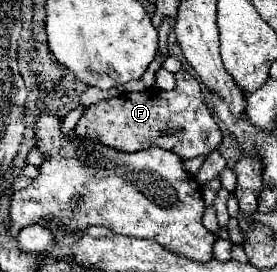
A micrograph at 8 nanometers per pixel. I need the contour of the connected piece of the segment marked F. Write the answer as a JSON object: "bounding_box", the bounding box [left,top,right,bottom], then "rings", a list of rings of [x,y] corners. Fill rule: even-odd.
{"bounding_box":[74,71,222,159],"rings":[[[178,71],[176,87],[172,91],[160,91],[150,87],[142,93],[124,93],[108,101],[90,105],[74,133],[78,139],[94,139],[102,145],[110,145],[118,151],[142,151],[148,147],[160,147],[176,153],[180,159],[192,159],[216,151],[222,141],[222,133],[212,119],[212,113],[204,101],[202,87],[188,71]]]}

